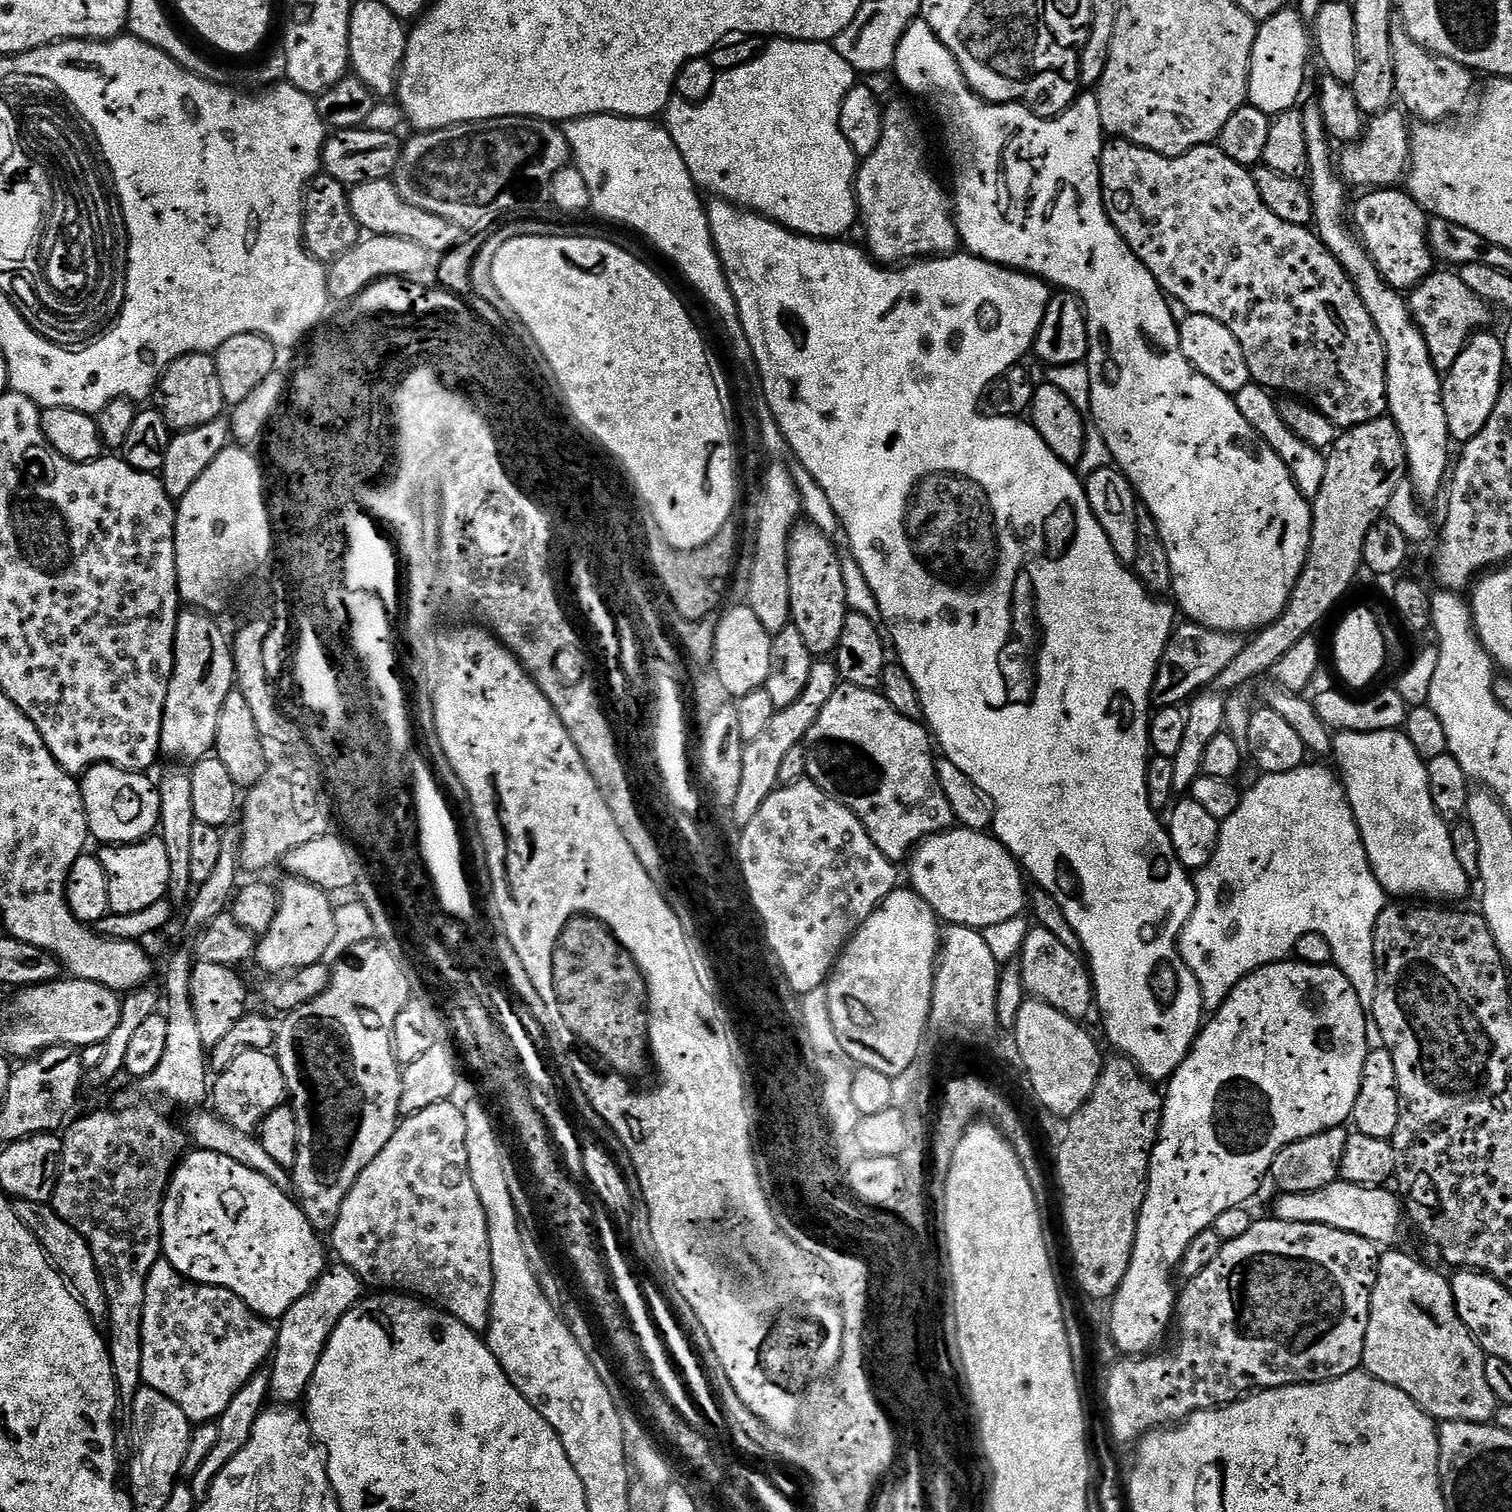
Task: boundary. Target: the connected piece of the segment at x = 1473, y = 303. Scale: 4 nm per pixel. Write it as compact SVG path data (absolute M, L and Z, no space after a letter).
M1452 270L1433 271L1432 275L1411 289L1407 302L1412 319L1420 327L1420 333L1430 350L1432 364L1441 374L1448 373L1458 354L1462 354L1465 344L1481 330L1487 329L1494 315L1489 304L1478 298L1478 294L1474 294L1474 290L1470 290L1470 286L1466 286L1460 275Z

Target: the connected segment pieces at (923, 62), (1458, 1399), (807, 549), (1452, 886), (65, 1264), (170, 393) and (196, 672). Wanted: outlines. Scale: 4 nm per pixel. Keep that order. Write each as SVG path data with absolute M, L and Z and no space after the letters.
M922 18L912 21L910 27L906 30L906 34L902 36L902 42L898 44L896 51L896 63L894 65L894 73L900 79L900 84L908 92L913 92L916 96L932 96L932 100L936 103L936 108L940 111L940 120L944 123L944 132L948 135L948 156L952 159L952 188L950 184L950 196L954 201L954 215L956 218L956 229L960 235L960 244L963 245L971 255L976 256L980 260L985 260L991 264L1001 264L1004 268L1015 268L1017 272L1026 272L1030 276L1037 276L1043 280L1045 284L1056 290L1066 292L1075 292L1080 300L1084 303L1084 312L1088 316L1088 359L1086 361L1086 380L1088 376L1088 404L1092 407L1092 416L1090 412L1090 420L1096 423L1096 432L1104 439L1104 444L1108 447L1108 452L1112 455L1111 463L1119 468L1130 483L1133 490L1136 491L1139 503L1148 509L1148 513L1154 518L1154 522L1158 526L1158 534L1162 534L1162 542L1166 542L1166 555L1170 557L1170 570L1172 571L1172 591L1171 595L1176 596L1174 604L1181 613L1184 612L1189 621L1193 624L1201 624L1207 628L1213 628L1219 632L1230 632L1233 634L1252 634L1262 628L1267 628L1269 624L1273 624L1284 613L1284 607L1288 605L1290 594L1294 590L1294 586L1298 582L1298 578L1304 569L1304 563L1308 557L1308 547L1310 546L1310 538L1312 537L1312 505L1299 490L1296 489L1294 478L1290 474L1290 470L1286 470L1286 462L1282 462L1282 458L1278 458L1278 454L1274 454L1274 450L1270 450L1267 442L1252 429L1250 422L1246 422L1246 418L1242 418L1242 410L1238 410L1235 399L1229 393L1222 391L1218 386L1214 386L1214 382L1210 382L1210 378L1206 378L1199 372L1194 365L1182 354L1182 346L1180 345L1180 326L1176 324L1174 318L1171 317L1170 309L1167 306L1167 295L1160 283L1154 278L1154 274L1150 274L1150 270L1146 270L1146 266L1134 254L1134 250L1130 250L1130 246L1122 238L1122 234L1118 234L1118 230L1110 222L1110 218L1106 214L1106 206L1104 205L1104 195L1102 194L1102 186L1100 185L1100 159L1104 153L1106 143L1106 133L1100 115L1098 114L1098 102L1095 95L1084 94L1069 106L1065 112L1060 113L1055 118L1045 118L1039 114L1034 114L1031 107L1018 104L990 104L981 96L977 96L973 92L970 85L966 82L966 78L962 74L962 70L958 66L958 62L954 58L954 54L950 54L950 50L946 50L946 46L942 46L942 42L934 34L934 30L930 30L930 26Z
M1385 1251L1381 1255L1380 1265L1376 1271L1376 1285L1372 1291L1372 1301L1370 1302L1370 1322L1366 1326L1366 1346L1364 1347L1362 1368L1368 1375L1402 1390L1402 1394L1406 1394L1427 1416L1432 1417L1437 1422L1457 1420L1458 1422L1470 1422L1471 1424L1487 1424L1496 1415L1498 1401L1494 1398L1494 1390L1490 1390L1490 1385L1486 1383L1486 1354L1480 1348L1479 1342L1472 1337L1470 1330L1458 1314L1449 1277L1447 1275L1444 1277L1442 1273L1427 1268L1422 1261L1415 1260L1414 1257L1407 1256L1404 1252Z
M800 526L788 543L790 624L798 630L798 634L802 634L806 650L810 650L816 658L828 658L835 653L850 611L846 602L846 581L842 578L842 556L836 553L832 542L833 537L818 528Z
M1403 731L1395 732L1341 732L1338 736L1338 752L1340 748L1340 768L1339 775L1342 777L1342 783L1345 792L1348 794L1348 801L1352 807L1352 813L1356 819L1356 825L1360 831L1360 837L1364 843L1364 849L1368 855L1370 866L1374 870L1374 874L1378 878L1378 882L1384 887L1385 893L1392 898L1408 898L1404 896L1421 896L1424 902L1452 902L1448 900L1460 900L1468 892L1468 884L1470 877L1466 874L1466 870L1462 870L1462 862L1458 862L1458 858L1454 858L1454 846L1452 845L1452 834L1449 825L1438 814L1438 810L1434 810L1434 802L1430 798L1430 786L1428 785L1428 765L1418 754L1418 750L1414 750L1414 746L1410 746L1410 738L1405 736Z
M16 1200L14 1207L18 1218L28 1227L30 1234L34 1234L34 1238L42 1246L61 1278L68 1283L70 1294L74 1294L74 1298L82 1302L82 1306L97 1326L103 1325L108 1319L108 1299L104 1293L102 1278L98 1274L98 1266L94 1262L94 1254L86 1238L82 1238L82 1234L78 1234L78 1230L70 1226L70 1222L63 1220L52 1208L51 1203Z
M188 353L175 360L156 385L154 404L173 433L194 430L198 426L206 426L206 422L221 419L226 405L222 398L222 386L218 383L215 355Z
M184 610L176 623L174 670L160 735L161 753L173 756L176 762L203 760L215 749L218 714L222 714L222 702L226 702L236 683L230 636L216 625L216 620L215 615L206 612Z

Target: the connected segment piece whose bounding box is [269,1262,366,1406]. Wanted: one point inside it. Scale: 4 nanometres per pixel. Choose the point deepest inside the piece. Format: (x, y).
(303, 1333)

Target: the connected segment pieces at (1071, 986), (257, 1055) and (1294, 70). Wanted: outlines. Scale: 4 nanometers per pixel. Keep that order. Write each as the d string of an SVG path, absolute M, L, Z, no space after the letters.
M1039 926L1029 931L1024 949L1019 954L1020 976L1024 979L1024 988L1029 997L1046 1002L1054 1006L1071 1020L1083 1021L1084 1015L1094 1008L1094 989L1090 969L1077 953L1066 950L1050 930Z
M249 1048L238 1054L238 1058L234 1058L234 1062L230 1062L230 1066L215 1077L210 1088L210 1104L216 1115L234 1126L234 1130L249 1134L259 1129L270 1110L285 1107L287 1100L288 1087L282 1066L271 1051L259 1048Z
M1295 7L1283 8L1278 14L1263 21L1256 29L1254 50L1250 54L1250 70L1248 71L1248 103L1253 104L1262 114L1269 118L1291 112L1297 107L1300 95L1304 92L1304 75L1308 72L1308 55L1313 55L1314 40L1310 35L1309 25Z

